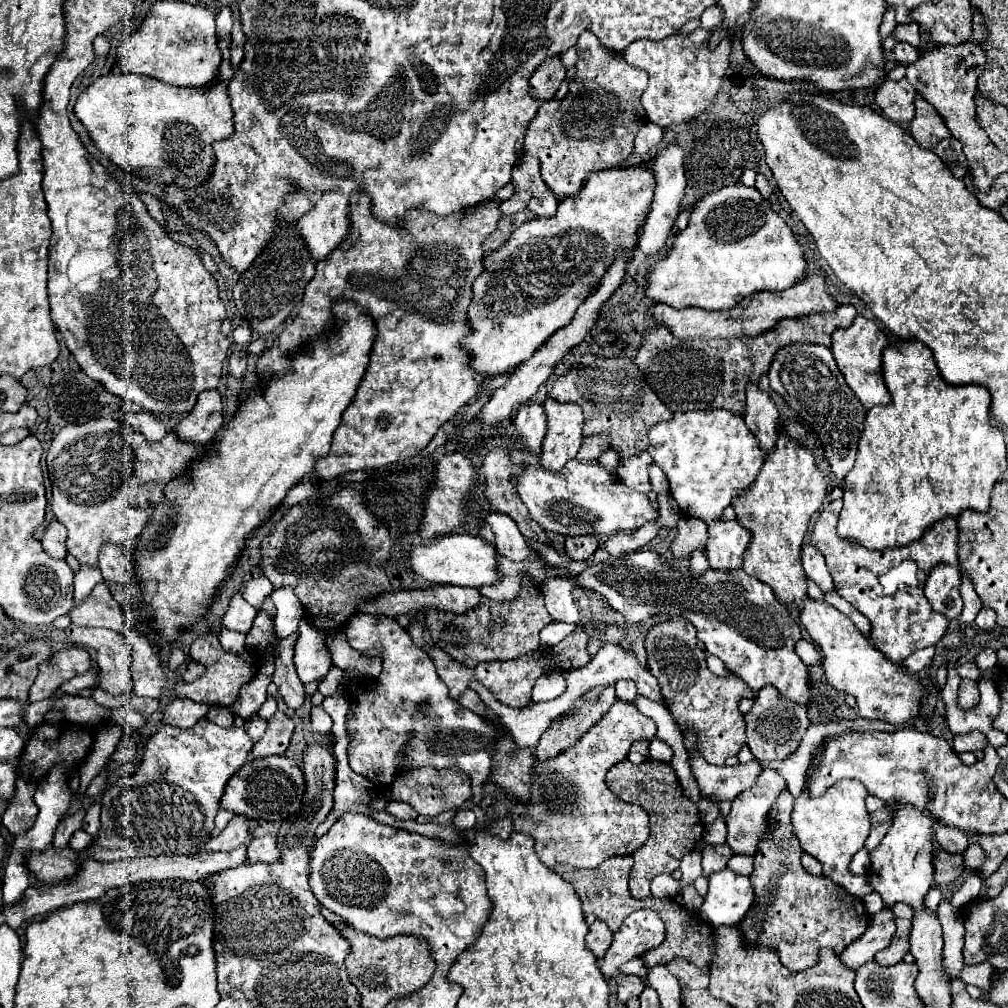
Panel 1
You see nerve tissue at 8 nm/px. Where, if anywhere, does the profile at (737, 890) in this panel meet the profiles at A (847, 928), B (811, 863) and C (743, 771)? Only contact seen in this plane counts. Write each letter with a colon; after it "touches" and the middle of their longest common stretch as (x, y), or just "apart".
A: touches (752, 903)
B: apart
C: apart

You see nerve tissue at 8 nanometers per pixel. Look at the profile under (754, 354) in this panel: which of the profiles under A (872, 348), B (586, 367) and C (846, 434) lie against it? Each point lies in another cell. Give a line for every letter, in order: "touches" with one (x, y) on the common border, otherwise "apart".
A: touches (841, 327)
B: touches (651, 388)
C: touches (794, 343)

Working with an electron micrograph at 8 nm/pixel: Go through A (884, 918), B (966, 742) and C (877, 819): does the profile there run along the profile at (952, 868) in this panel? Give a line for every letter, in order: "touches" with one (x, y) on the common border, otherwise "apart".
A: apart
B: apart
C: apart

